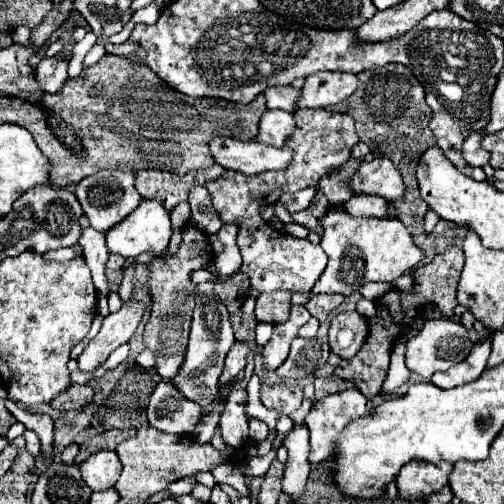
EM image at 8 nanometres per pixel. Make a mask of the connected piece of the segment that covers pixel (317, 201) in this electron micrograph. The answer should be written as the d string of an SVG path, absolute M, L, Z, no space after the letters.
M318 190L316 196L314 196L314 202L310 202L310 206L298 214L294 214L294 222L296 224L302 224L306 226L310 232L316 232L316 234L322 234L322 218L328 210L328 202L326 202L326 196Z

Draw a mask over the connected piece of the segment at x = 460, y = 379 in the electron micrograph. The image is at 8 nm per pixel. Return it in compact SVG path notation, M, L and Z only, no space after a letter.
M492 332L486 342L474 344L472 352L468 354L468 358L464 362L448 368L446 372L434 374L432 384L438 388L444 388L444 390L450 390L450 388L456 388L460 384L468 384L468 382L480 378L480 374L486 368L486 360L490 356L490 338L492 338Z

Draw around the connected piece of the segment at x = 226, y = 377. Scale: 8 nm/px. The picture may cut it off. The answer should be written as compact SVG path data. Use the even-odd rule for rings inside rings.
M240 340L234 342L234 346L226 354L226 362L224 362L224 372L220 376L220 384L226 384L226 382L234 380L238 376L238 372L244 370L248 352L250 352L248 350L248 342L240 342Z

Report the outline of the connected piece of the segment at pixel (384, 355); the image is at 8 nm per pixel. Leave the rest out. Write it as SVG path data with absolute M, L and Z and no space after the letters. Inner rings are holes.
M456 244L448 246L432 262L414 270L414 286L410 290L390 290L382 298L378 298L376 300L376 320L368 320L370 330L368 330L368 338L366 338L364 346L360 348L360 352L354 358L342 360L334 368L334 376L356 384L358 390L368 400L372 400L376 394L380 394L382 382L388 372L388 360L390 360L390 350L392 350L394 342L410 328L410 324L416 318L422 316L424 308L428 304L436 304L436 308L442 312L444 318L454 318L454 308L458 306L456 290L458 290L458 278L460 278L462 266L464 266L462 248L458 248Z

